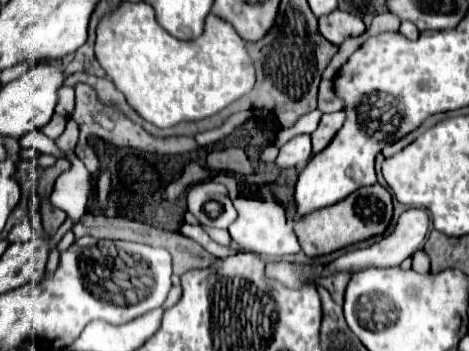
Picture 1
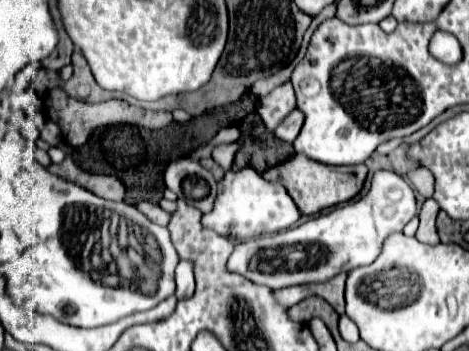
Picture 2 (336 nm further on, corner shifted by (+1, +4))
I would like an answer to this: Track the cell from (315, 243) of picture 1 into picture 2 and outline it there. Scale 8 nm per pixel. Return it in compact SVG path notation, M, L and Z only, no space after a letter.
M297 153L289 161L265 171L263 177L269 181L281 183L287 189L287 193L291 195L291 199L295 201L295 205L299 207L301 215L315 215L327 207L333 207L333 205L339 205L339 203L353 199L363 189L363 183L367 179L367 167L365 165L329 167L329 165L311 161L305 155Z

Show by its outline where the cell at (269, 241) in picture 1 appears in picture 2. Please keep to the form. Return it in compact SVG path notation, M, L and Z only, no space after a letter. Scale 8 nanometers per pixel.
M245 167L241 171L225 173L223 181L219 183L215 207L211 213L203 215L203 225L217 231L219 235L247 241L259 235L271 235L291 229L299 221L299 217L299 209L281 185L265 181L253 167Z

